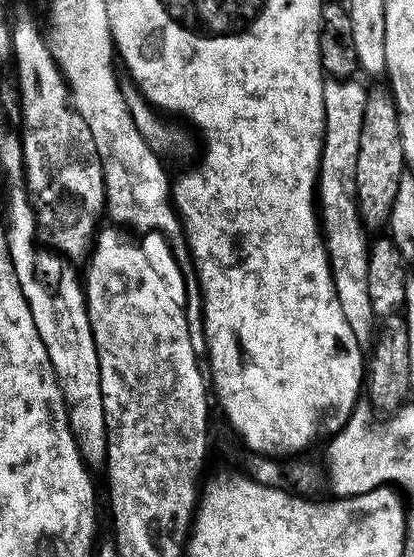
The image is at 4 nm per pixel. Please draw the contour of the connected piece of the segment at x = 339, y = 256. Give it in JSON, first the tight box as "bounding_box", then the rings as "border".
{"bounding_box":[319,80,375,344],"border":[[[357,80],[326,81],[323,88],[325,139],[321,149],[319,175],[319,218],[323,223],[325,249],[329,251],[329,260],[333,268],[333,287],[347,325],[363,344],[368,343],[375,315],[371,308],[371,296],[367,292],[369,256],[367,238],[365,242],[366,231],[359,217],[357,188],[352,176],[359,156],[359,136],[365,123],[366,97],[367,90],[364,90]]]}

